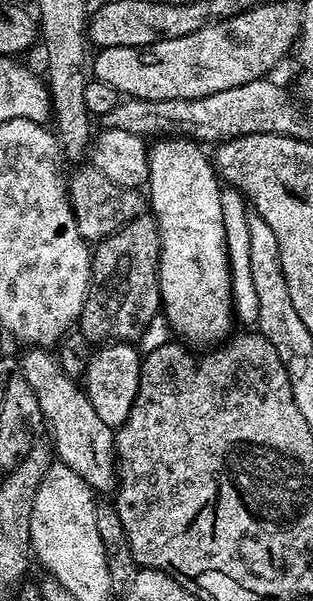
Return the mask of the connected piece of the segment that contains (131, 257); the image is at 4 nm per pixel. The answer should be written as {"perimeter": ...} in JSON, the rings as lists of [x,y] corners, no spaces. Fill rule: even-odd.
{"perimeter":[[[145,211],[139,213],[134,219],[130,219],[130,223],[126,223],[117,233],[111,233],[109,237],[104,238],[91,250],[92,254],[92,284],[88,287],[88,294],[84,300],[84,306],[80,312],[78,322],[78,332],[80,332],[85,342],[100,341],[96,343],[132,343],[135,342],[146,331],[148,324],[154,320],[161,312],[160,303],[160,232],[158,231],[158,223],[151,212]]]}

